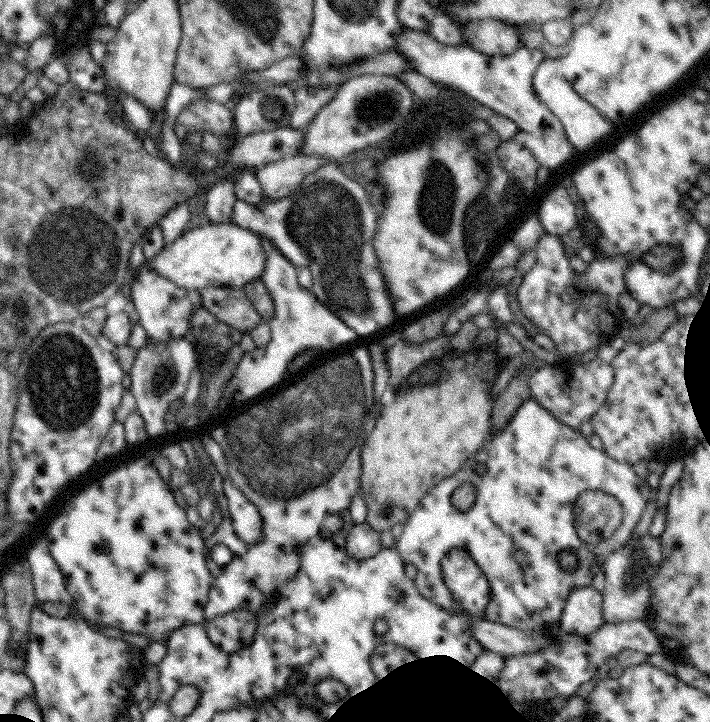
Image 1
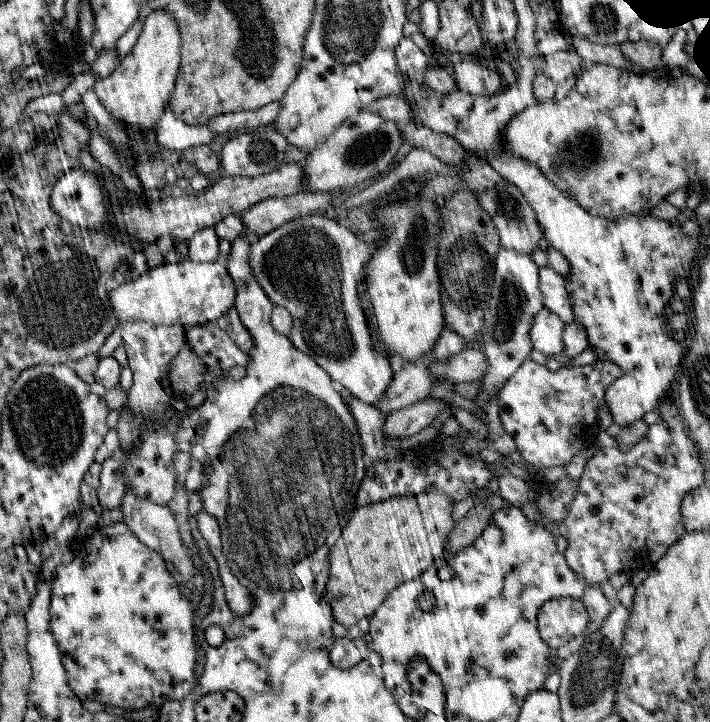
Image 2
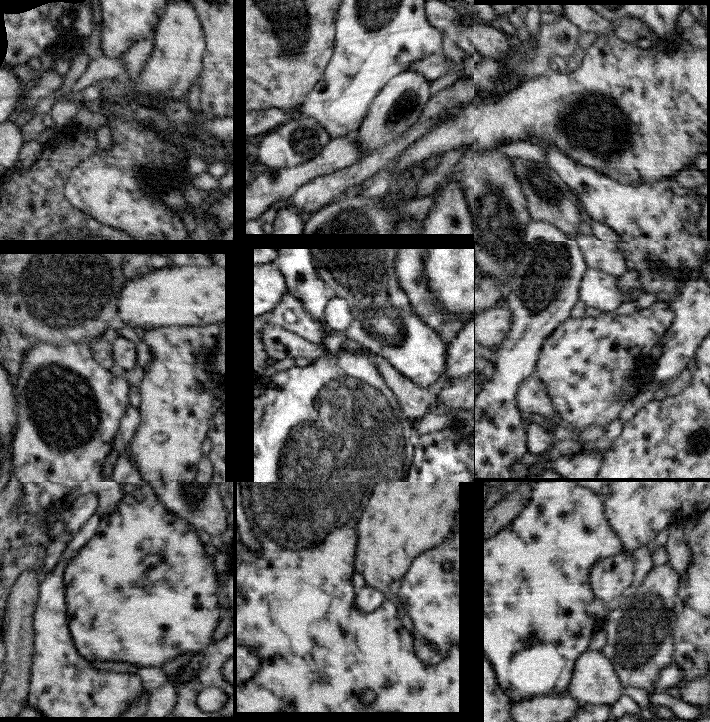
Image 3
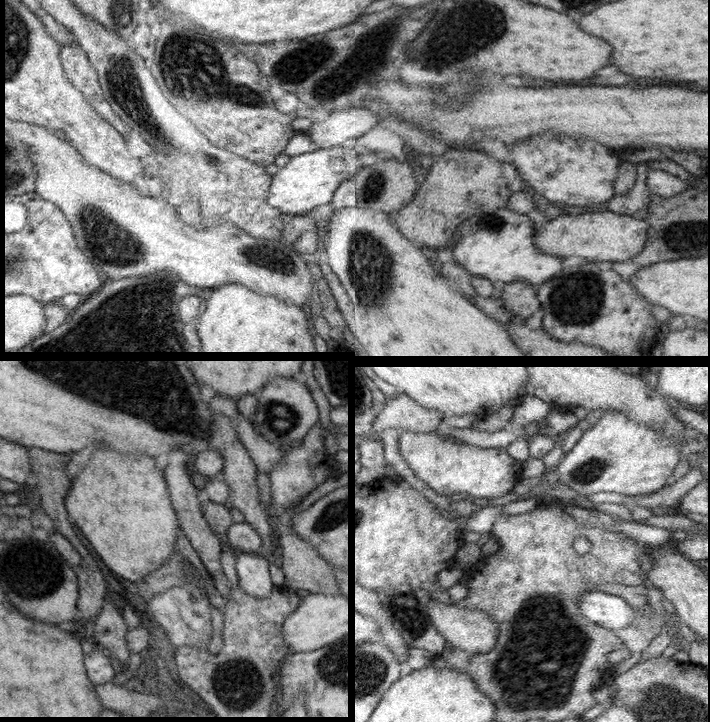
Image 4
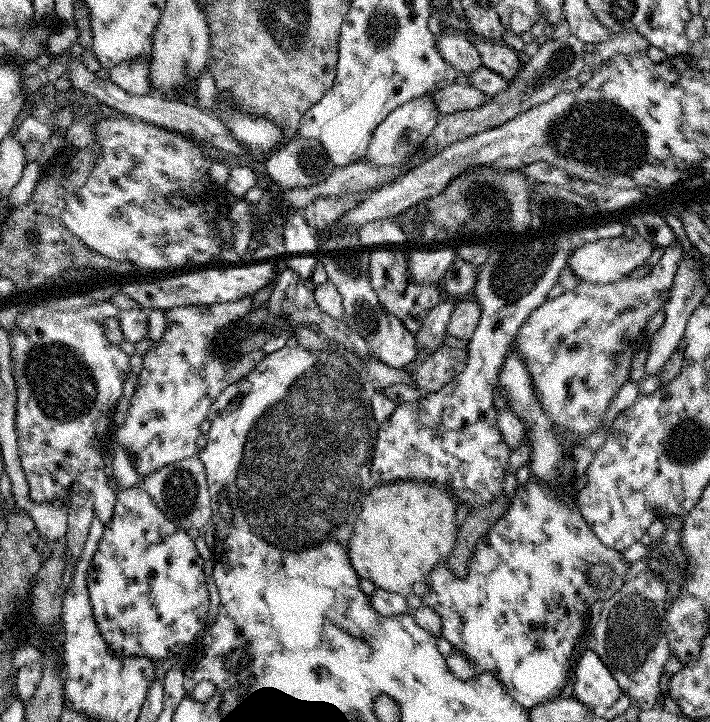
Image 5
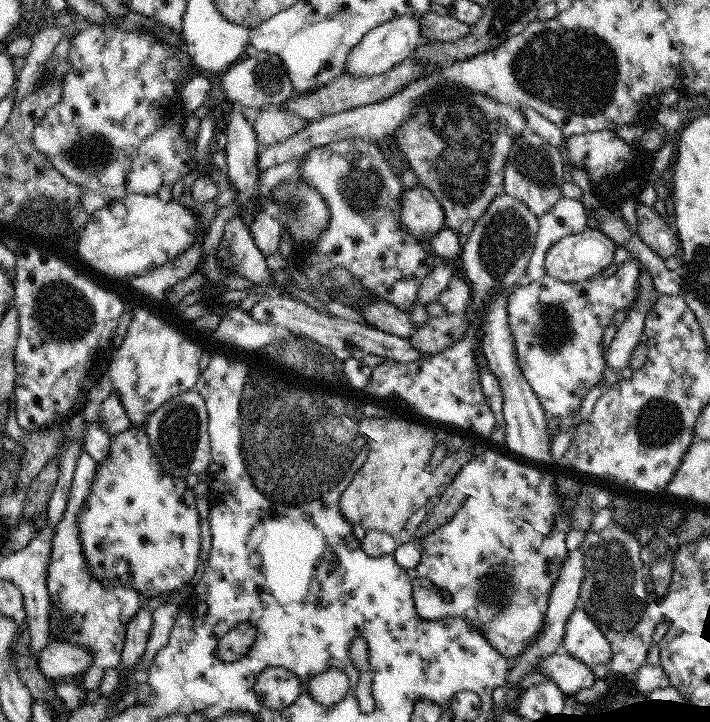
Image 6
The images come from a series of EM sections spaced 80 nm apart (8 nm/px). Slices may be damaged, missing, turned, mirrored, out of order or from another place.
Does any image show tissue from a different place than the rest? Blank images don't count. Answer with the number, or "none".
4

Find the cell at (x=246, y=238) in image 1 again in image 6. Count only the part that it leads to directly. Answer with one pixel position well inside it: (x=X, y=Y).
(x=151, y=234)

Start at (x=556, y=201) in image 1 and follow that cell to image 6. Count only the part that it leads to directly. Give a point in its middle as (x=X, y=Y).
(x=585, y=255)

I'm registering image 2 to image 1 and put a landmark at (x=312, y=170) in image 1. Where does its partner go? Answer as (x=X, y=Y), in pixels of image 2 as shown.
(x=297, y=211)

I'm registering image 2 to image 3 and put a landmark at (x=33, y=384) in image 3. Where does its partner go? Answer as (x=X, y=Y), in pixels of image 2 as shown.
(x=16, y=398)

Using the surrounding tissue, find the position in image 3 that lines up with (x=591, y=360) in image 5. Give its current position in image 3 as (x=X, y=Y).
(x=603, y=375)

